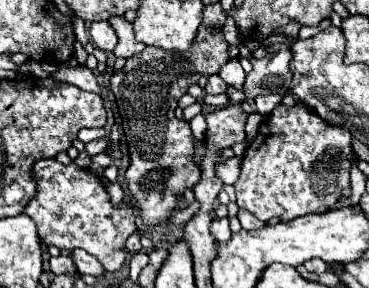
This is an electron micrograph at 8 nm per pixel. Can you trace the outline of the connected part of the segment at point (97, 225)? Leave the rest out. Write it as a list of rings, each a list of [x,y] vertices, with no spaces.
[[[47,158],[47,160],[37,160],[33,164],[33,176],[37,182],[37,192],[31,198],[31,202],[23,208],[23,212],[37,224],[37,234],[39,238],[47,244],[47,246],[57,246],[59,250],[73,250],[73,248],[81,248],[89,254],[93,254],[95,258],[99,258],[99,262],[103,262],[107,272],[115,272],[119,270],[125,260],[125,240],[137,230],[135,224],[135,212],[133,206],[129,202],[121,202],[117,208],[111,204],[111,198],[101,182],[101,178],[89,170],[89,168],[81,168],[77,164],[69,164],[63,166],[59,164],[55,158]]]

